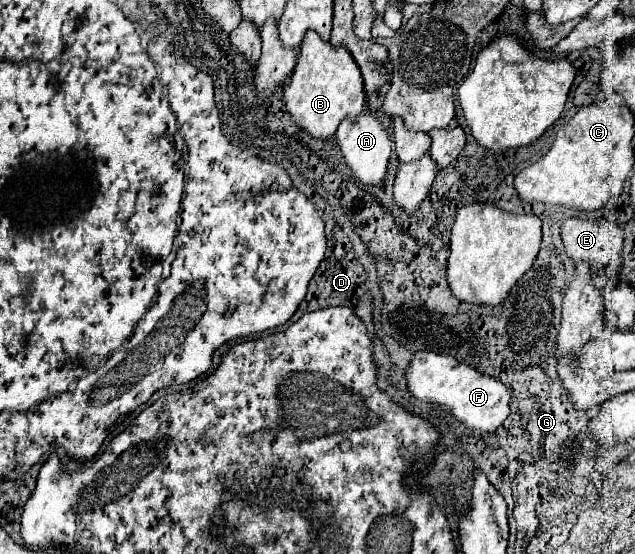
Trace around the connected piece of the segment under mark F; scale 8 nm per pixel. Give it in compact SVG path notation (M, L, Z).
M427 351L417 353L407 369L407 387L417 399L445 407L447 413L451 413L471 429L495 431L511 415L511 387L495 381L485 373L479 373L477 369L449 355Z

